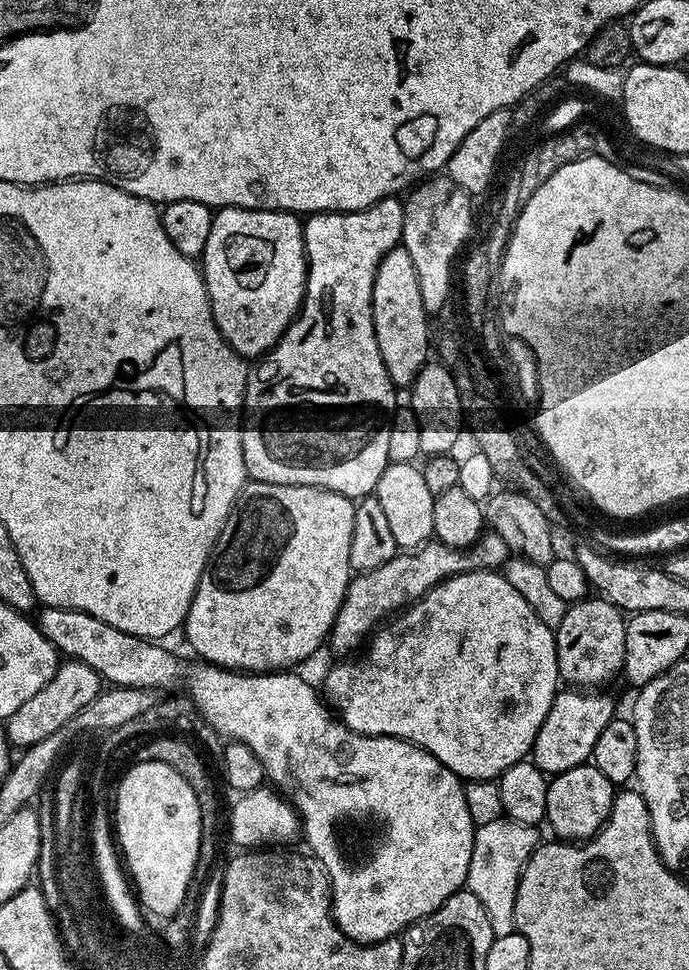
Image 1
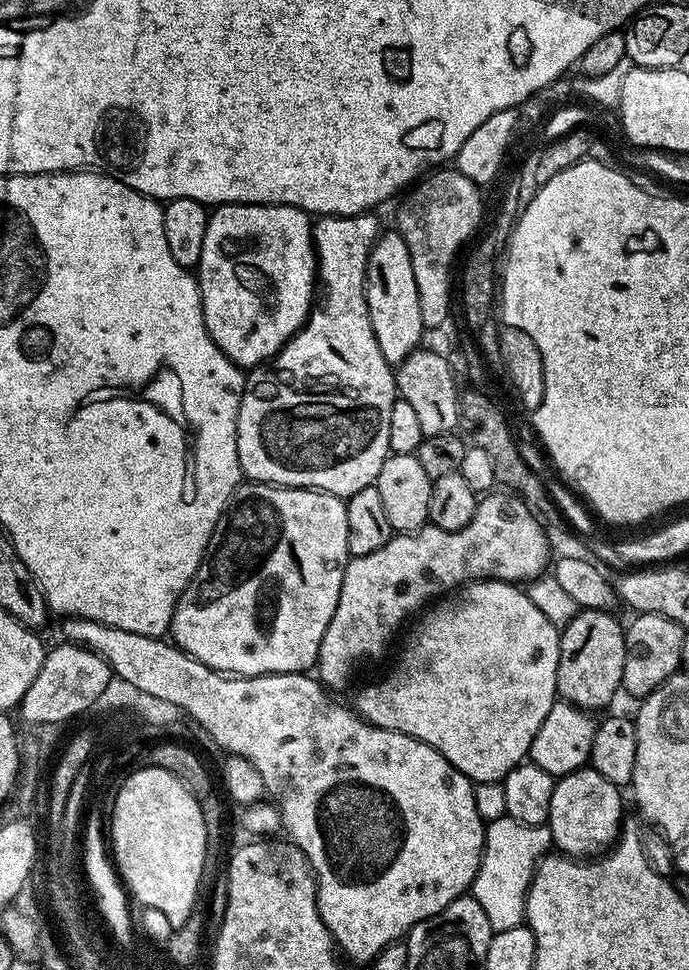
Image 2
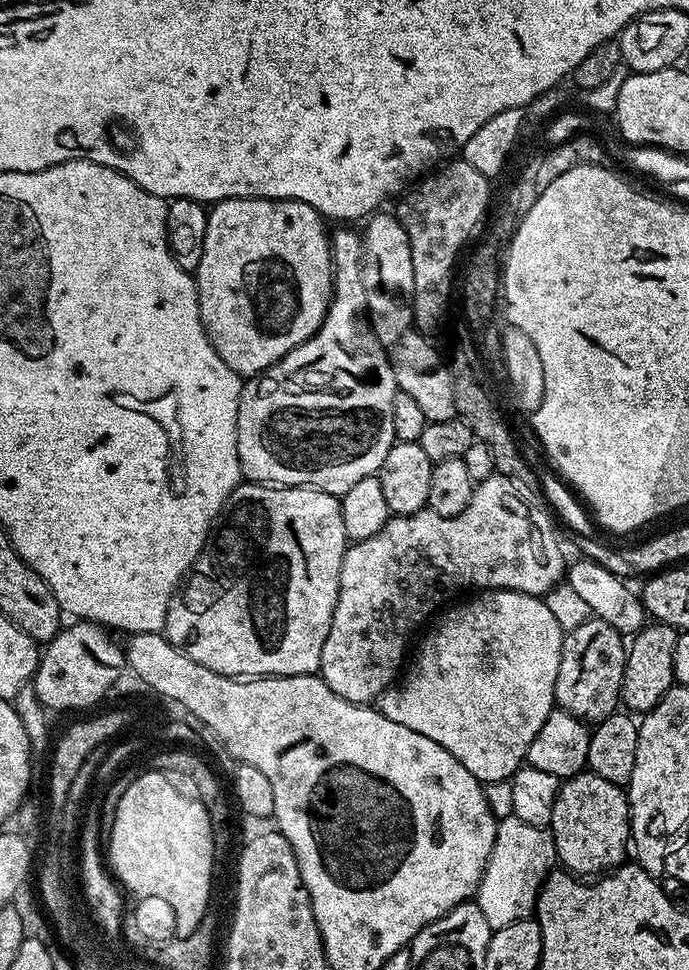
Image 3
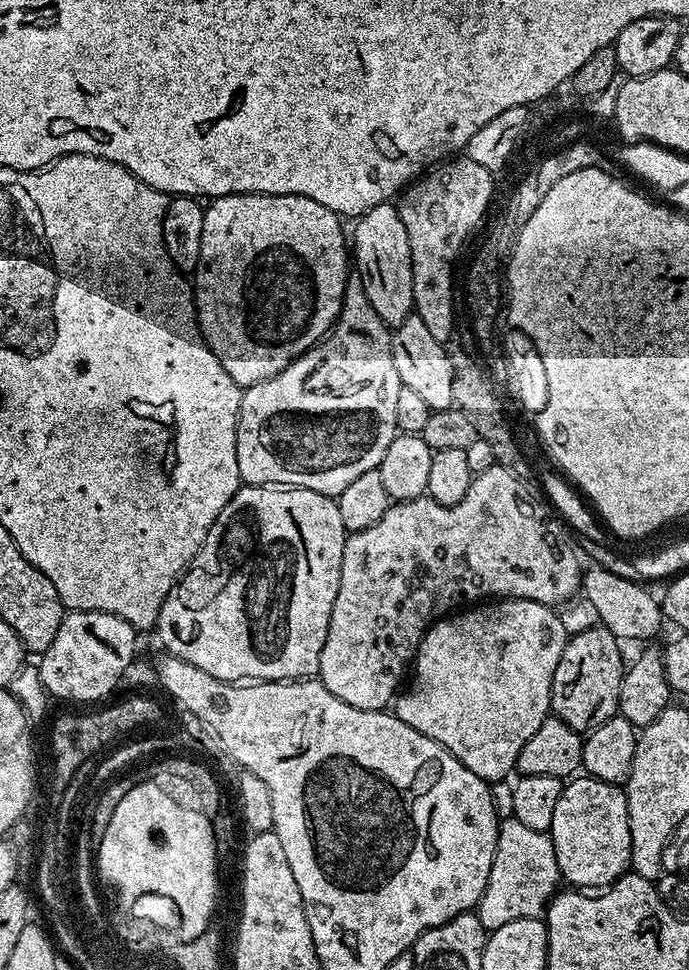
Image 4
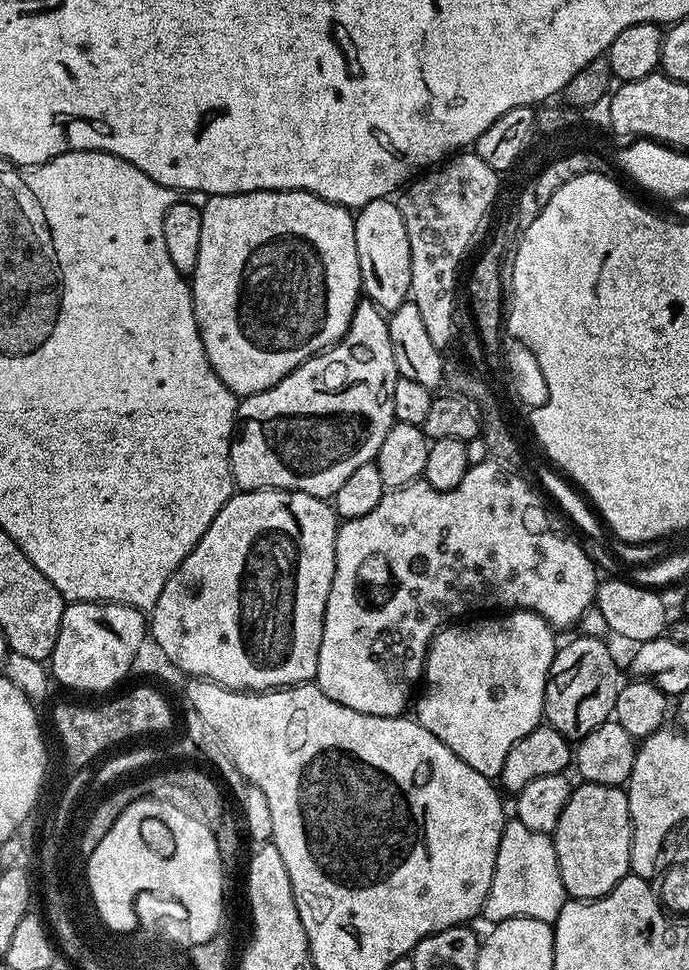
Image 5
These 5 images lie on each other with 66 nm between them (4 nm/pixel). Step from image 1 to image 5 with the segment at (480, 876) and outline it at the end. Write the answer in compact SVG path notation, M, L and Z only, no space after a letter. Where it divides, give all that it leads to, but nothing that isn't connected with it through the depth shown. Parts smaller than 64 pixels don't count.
M505 819L502 842L498 842L498 858L494 862L494 878L482 909L483 919L488 919L492 926L515 916L538 918L538 922L555 925L567 899L569 894L562 886L551 835L530 830L530 826L522 826L518 819Z

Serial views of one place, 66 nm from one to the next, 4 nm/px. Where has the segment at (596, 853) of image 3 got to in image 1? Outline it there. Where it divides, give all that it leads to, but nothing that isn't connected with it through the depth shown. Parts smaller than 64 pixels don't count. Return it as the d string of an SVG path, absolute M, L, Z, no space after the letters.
M590 762L579 764L565 772L555 773L548 781L546 790L546 824L552 827L553 837L564 842L583 842L595 836L612 813L617 789Z

